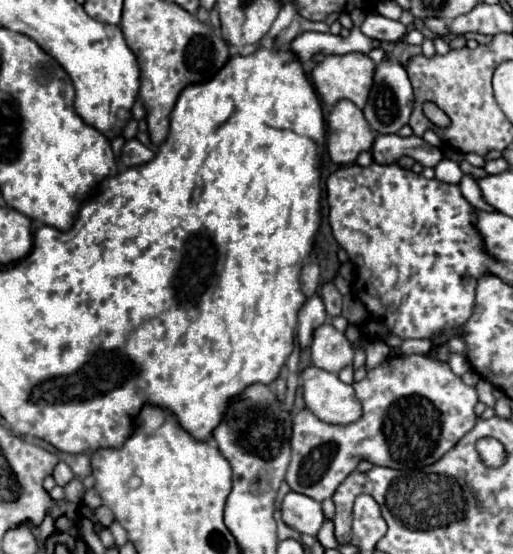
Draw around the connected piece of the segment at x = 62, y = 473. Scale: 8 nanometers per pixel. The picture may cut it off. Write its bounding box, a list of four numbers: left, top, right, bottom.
[53,462,73,486]

